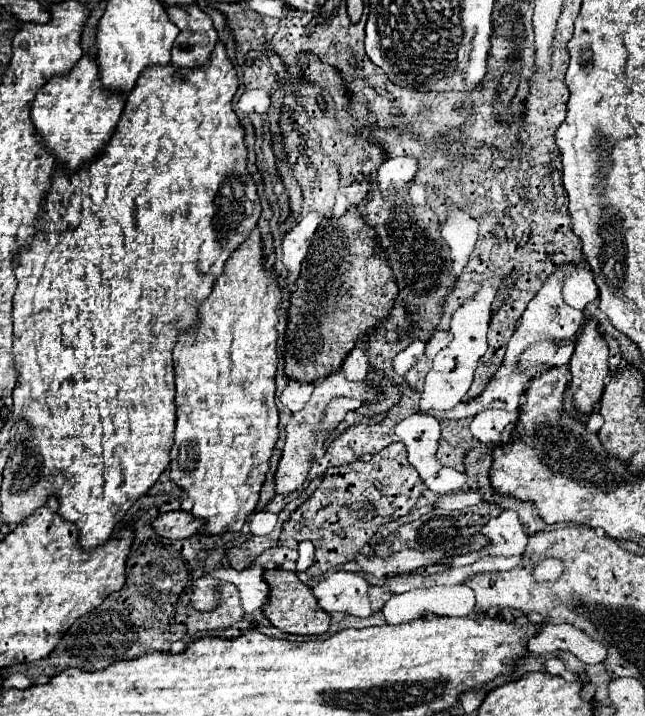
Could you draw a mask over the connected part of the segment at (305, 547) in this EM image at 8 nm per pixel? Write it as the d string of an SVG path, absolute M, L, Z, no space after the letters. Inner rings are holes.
M303 541L299 545L299 559L297 559L297 573L303 573L307 571L307 567L313 563L313 555L315 555L315 549L313 549L313 543L311 541Z

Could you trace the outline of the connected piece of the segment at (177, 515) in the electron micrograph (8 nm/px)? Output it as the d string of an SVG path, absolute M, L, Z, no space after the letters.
M187 511L163 513L153 521L153 529L165 539L187 539L195 535L203 525L203 519L197 519Z

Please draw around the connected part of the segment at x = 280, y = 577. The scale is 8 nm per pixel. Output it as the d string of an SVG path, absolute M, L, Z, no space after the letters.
M265 569L263 573L265 583L269 585L269 599L263 605L263 613L269 623L285 633L293 635L323 635L329 629L329 615L317 605L311 589L299 581L293 571L283 569Z

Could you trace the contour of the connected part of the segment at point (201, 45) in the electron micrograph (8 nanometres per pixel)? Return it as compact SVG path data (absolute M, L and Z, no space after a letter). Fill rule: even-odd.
M171 5L169 19L181 29L173 43L171 63L177 67L199 67L209 63L209 55L217 43L217 31L207 13L199 5Z

